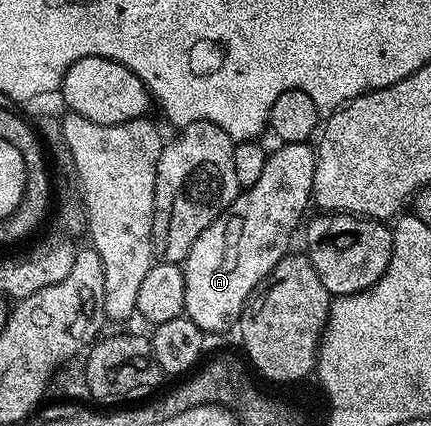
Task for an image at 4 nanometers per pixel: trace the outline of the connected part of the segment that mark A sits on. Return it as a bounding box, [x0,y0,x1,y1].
[182,144,316,335]

